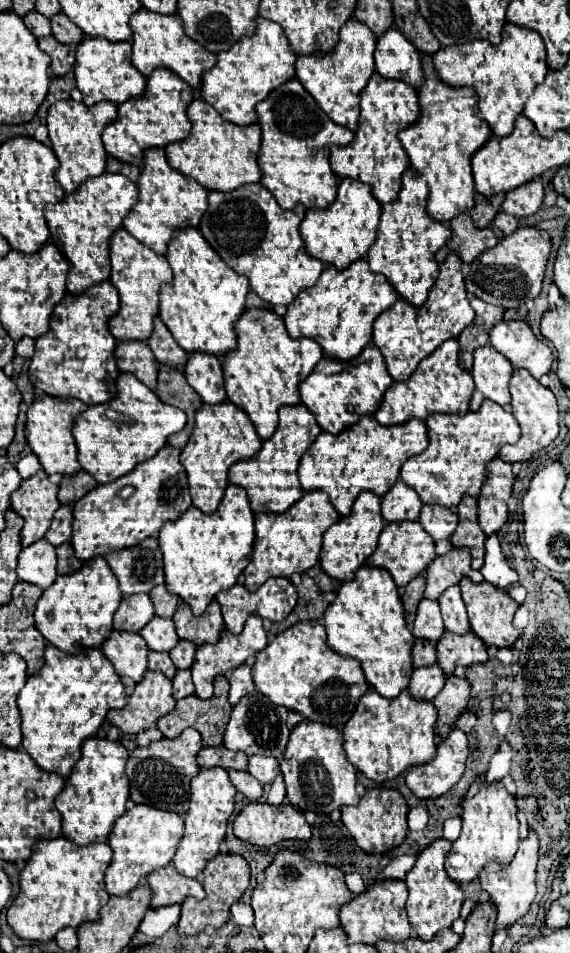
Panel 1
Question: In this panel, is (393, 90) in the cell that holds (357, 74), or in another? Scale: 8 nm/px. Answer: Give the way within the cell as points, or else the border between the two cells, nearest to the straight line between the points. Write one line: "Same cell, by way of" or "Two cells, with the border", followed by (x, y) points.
Two cells, with the border (355, 132), (359, 127), (361, 113), (360, 95), (375, 72)

